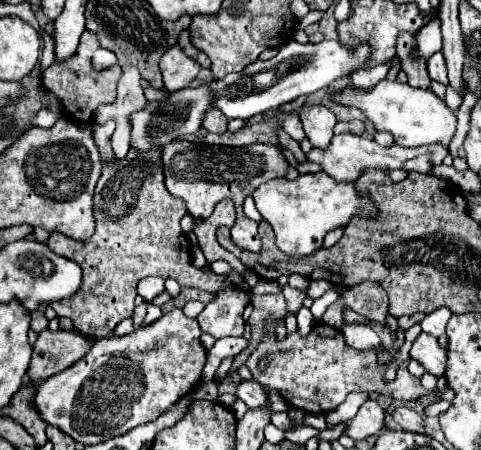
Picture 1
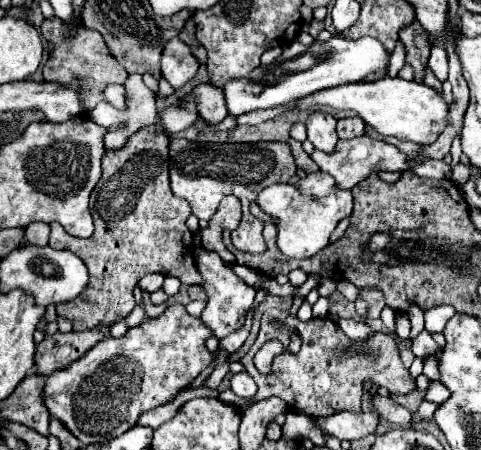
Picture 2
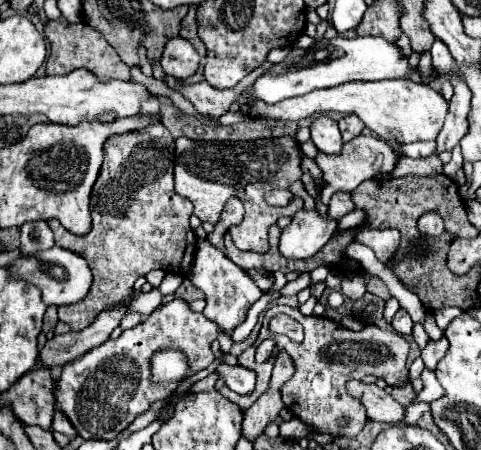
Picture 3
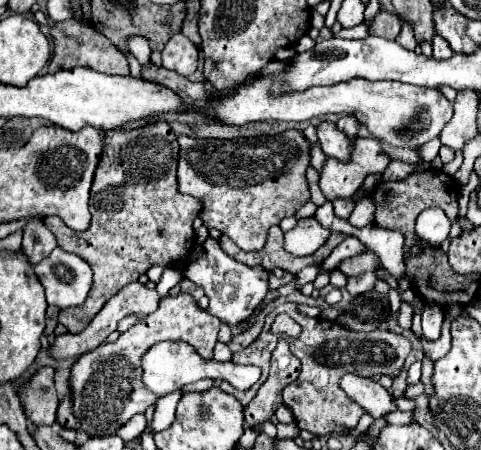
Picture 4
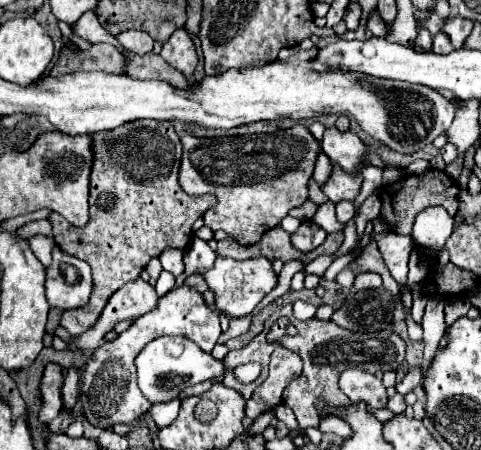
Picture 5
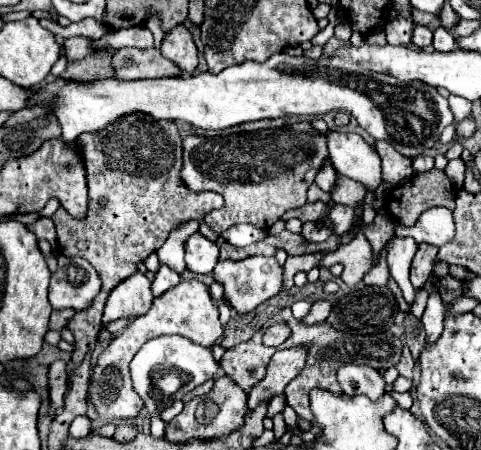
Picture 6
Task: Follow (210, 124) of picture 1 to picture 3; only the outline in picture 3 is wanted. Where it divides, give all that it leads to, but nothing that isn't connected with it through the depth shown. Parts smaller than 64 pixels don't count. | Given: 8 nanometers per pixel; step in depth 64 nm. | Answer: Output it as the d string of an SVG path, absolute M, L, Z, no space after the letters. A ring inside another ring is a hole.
M265 61L264 64L250 72L234 88L230 89L216 90L208 82L200 82L200 84L190 84L188 86L188 84L178 84L174 78L166 78L166 84L172 90L178 90L180 94L184 94L194 104L194 108L200 114L212 116L212 118L220 118L220 116L224 116L230 110L232 102L244 90L250 90L255 80L273 65L273 63Z

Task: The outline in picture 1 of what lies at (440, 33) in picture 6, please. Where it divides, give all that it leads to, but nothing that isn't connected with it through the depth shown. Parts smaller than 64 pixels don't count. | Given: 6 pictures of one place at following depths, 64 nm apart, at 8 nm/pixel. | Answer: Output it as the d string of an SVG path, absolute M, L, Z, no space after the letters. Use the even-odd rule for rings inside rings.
M436 52L430 60L428 60L428 74L432 80L448 86L448 76L446 76L446 62L442 52Z

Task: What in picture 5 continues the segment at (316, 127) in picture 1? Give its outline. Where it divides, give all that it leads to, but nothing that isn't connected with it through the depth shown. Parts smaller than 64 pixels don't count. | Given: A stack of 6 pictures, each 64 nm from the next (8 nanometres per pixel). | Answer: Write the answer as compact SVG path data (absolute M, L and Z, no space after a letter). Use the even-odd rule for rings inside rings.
M330 126L324 130L322 150L332 162L340 164L346 172L352 172L360 162L366 146L354 132L340 132L338 128Z

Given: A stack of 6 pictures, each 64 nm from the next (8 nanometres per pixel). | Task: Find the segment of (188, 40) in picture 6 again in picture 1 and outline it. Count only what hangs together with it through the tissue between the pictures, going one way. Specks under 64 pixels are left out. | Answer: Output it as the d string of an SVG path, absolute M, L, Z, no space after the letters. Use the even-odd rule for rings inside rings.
M174 46L160 58L160 72L164 78L164 86L174 92L190 86L190 82L200 72L200 64L188 58L178 46Z

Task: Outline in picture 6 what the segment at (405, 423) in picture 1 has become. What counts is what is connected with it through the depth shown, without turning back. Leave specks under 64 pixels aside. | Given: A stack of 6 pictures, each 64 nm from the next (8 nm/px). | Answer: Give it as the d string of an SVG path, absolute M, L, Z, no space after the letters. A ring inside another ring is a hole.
M346 364L338 370L338 382L346 396L362 394L368 396L370 400L380 400L380 396L384 396L386 392L382 374L370 366Z

